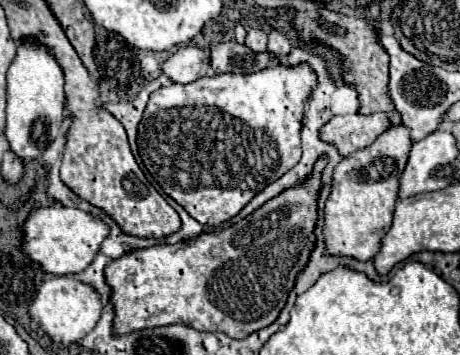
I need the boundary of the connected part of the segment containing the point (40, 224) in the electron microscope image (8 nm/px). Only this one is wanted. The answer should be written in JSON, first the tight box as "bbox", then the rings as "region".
{"bbox":[23,204,109,276],"region":[[[55,204],[45,210],[31,212],[31,216],[23,222],[23,252],[29,260],[37,262],[43,272],[55,276],[77,274],[91,264],[107,234],[109,228],[103,220],[79,208],[65,208],[61,204]]]}

